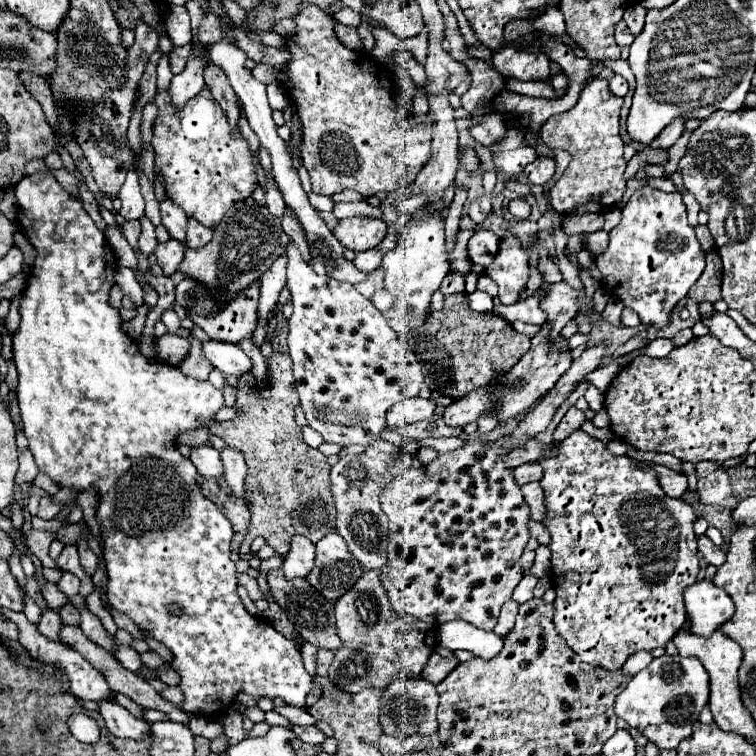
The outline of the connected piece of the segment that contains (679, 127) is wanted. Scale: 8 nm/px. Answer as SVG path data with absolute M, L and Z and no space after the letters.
M675 121L675 123L669 123L661 133L659 133L659 139L655 139L655 143L651 145L653 149L669 149L683 133L683 121Z

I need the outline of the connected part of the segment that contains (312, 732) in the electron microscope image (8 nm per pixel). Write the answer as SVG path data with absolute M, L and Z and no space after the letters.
M309 725L309 727L293 727L293 731L297 733L297 737L305 743L311 743L311 745L317 745L317 743L323 743L325 741L325 733L317 727L317 725Z

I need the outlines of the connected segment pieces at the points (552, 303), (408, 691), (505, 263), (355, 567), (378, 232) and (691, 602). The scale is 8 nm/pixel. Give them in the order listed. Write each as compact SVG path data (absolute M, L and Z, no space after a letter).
M543 283L539 289L541 307L547 313L547 323L551 323L551 339L577 315L577 293L565 283Z
M423 677L413 679L397 679L393 681L385 693L383 693L383 715L381 715L381 727L387 735L399 735L405 737L409 733L421 733L431 735L437 731L437 705L439 695L435 691L433 683L427 683Z
M513 235L501 239L499 253L495 263L487 267L487 275L499 285L499 299L503 305L513 305L519 299L519 291L529 277L529 267L527 255Z
M331 531L317 543L317 559L307 581L329 601L345 595L361 577L361 563L347 551L343 537Z
M361 215L347 217L337 221L333 235L347 249L353 249L355 253L359 253L359 251L373 249L383 241L383 237L387 235L387 223L375 217L361 217Z
M701 579L687 587L685 607L691 631L697 635L709 635L719 629L735 611L733 601L709 579Z

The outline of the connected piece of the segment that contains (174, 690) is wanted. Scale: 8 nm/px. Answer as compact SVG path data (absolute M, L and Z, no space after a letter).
M169 687L169 689L163 691L161 695L163 695L167 701L171 701L175 707L181 709L181 705L183 705L183 691L181 691L181 687Z

